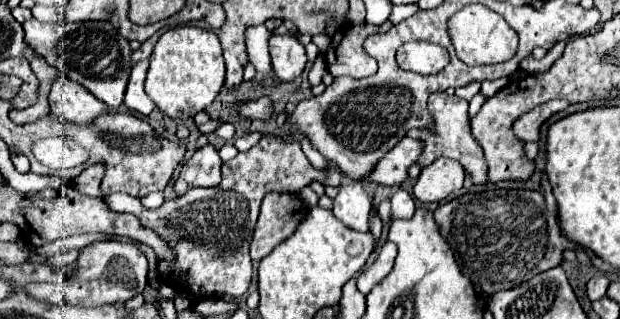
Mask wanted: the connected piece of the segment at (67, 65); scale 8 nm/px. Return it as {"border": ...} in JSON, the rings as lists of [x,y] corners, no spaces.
{"border":[[[30,19],[24,23],[24,41],[32,47],[40,57],[44,57],[52,67],[60,73],[68,73],[68,77],[80,85],[84,85],[90,93],[94,93],[100,101],[104,101],[110,109],[122,105],[124,85],[130,75],[130,55],[132,49],[128,41],[124,41],[118,31],[110,23],[92,21],[92,23],[42,23]]]}

